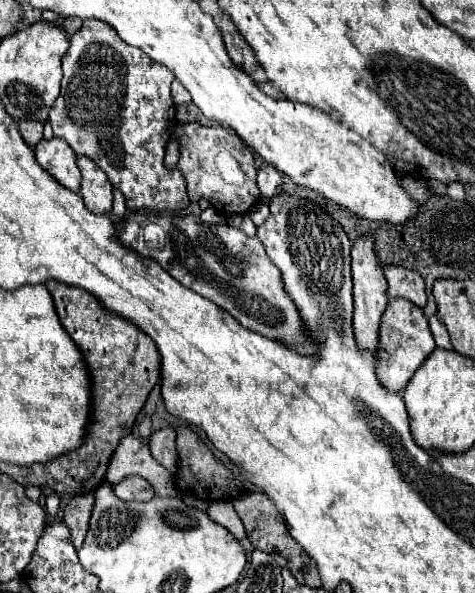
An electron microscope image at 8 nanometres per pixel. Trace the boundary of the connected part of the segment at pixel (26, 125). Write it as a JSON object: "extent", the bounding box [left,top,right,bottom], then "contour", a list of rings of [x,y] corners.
{"extent":[17,120,43,146],"contour":[[[23,120],[17,124],[19,132],[23,136],[23,140],[27,142],[27,146],[35,146],[41,138],[43,138],[43,122],[35,122],[35,120]]]}

